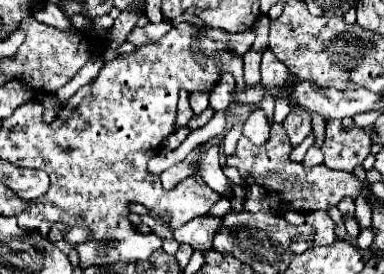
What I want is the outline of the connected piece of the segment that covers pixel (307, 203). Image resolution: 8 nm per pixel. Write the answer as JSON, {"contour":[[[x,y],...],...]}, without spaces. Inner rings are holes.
{"contour":[[[281,124],[271,126],[271,138],[269,138],[269,144],[265,144],[265,146],[253,146],[247,138],[239,138],[235,156],[227,158],[227,164],[235,166],[241,172],[243,186],[249,192],[245,210],[275,212],[275,216],[283,216],[289,208],[299,210],[299,212],[329,210],[331,206],[337,206],[337,202],[341,198],[351,196],[355,200],[361,194],[363,184],[355,178],[353,172],[331,170],[325,164],[305,170],[303,164],[295,164],[289,160],[291,150],[293,148],[289,144],[285,128]],[[251,186],[253,186],[253,194],[251,194]]]}

